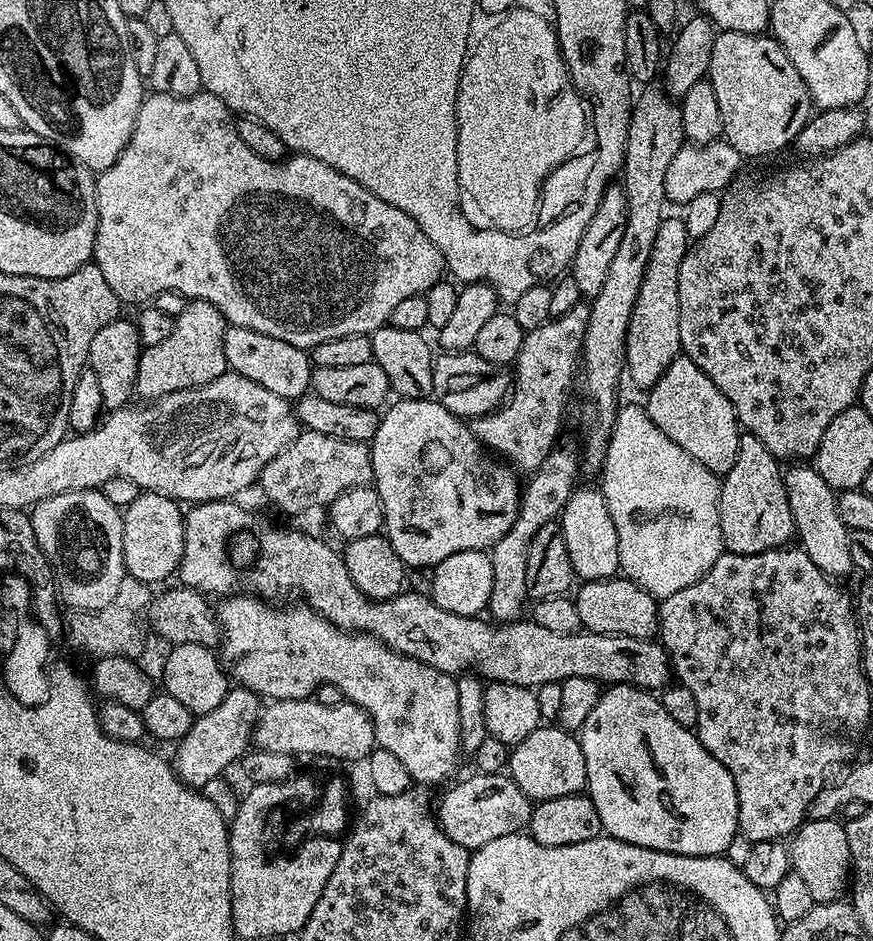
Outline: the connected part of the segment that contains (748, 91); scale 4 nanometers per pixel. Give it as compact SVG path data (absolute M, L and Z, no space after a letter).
M720 32L716 37L707 80L714 86L714 94L718 98L718 110L722 110L723 139L738 150L743 158L749 156L772 156L784 147L791 145L796 135L804 129L814 112L810 94L806 90L806 82L802 82L802 74L794 70L794 62L782 50L776 37L771 34L742 34L741 32Z

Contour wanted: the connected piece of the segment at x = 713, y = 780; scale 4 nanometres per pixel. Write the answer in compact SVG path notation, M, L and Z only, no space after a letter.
M614 684L605 687L600 693L598 704L590 710L586 722L580 728L578 739L582 746L582 754L586 758L586 795L594 802L594 810L598 810L600 827L607 835L615 840L625 840L643 848L653 848L659 852L673 852L683 856L719 856L727 853L730 842L738 835L738 794L734 786L734 778L730 778L730 770L718 762L718 758L711 756L702 746L695 731L683 728L674 722L670 714L662 706L662 702L651 691L637 688L630 684Z

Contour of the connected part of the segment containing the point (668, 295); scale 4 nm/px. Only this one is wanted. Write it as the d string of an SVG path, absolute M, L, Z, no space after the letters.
M665 215L658 230L658 238L654 238L654 250L650 250L650 262L646 266L644 281L634 302L628 337L624 343L627 379L632 379L641 390L652 388L654 382L662 378L666 366L670 366L670 362L674 362L674 358L681 355L678 330L678 270L689 247L687 226L676 216Z

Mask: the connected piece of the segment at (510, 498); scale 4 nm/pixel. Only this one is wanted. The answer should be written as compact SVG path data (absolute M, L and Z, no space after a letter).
M400 398L395 402L388 413L381 415L378 434L370 442L372 479L384 511L383 531L390 546L394 546L394 554L409 569L428 570L455 552L491 549L514 526L516 511L520 509L522 484L516 481L517 473L504 462L492 465L493 457L482 447L471 427L436 399Z

